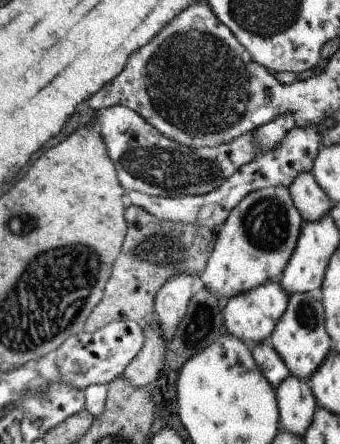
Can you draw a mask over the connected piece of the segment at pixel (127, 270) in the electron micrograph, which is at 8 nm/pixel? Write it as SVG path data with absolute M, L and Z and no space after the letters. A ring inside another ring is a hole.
M134 205L125 212L125 220L129 230L121 253L114 263L115 276L110 276L101 301L93 308L85 322L84 331L87 333L95 333L116 321L136 322L141 329L147 329L155 320L154 300L161 289L177 272L200 276L213 251L216 229L207 221L190 223L184 227L174 221L160 220ZM183 258L187 258L187 266L181 266Z

